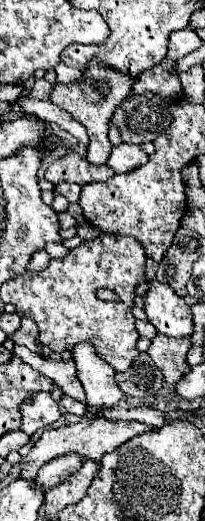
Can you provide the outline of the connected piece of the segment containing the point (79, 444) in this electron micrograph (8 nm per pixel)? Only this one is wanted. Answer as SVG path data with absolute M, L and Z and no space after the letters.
M93 418L93 420L81 420L79 424L73 426L61 426L61 428L49 428L43 432L43 436L33 444L33 448L29 450L27 456L23 456L21 462L21 477L25 479L34 479L39 472L39 468L43 464L47 464L49 460L57 458L57 456L67 456L67 454L79 454L83 458L91 458L91 460L101 460L105 454L117 450L121 444L125 444L127 440L131 440L137 434L143 432L151 432L153 426L147 426L143 422L135 422L135 420L119 420L119 422L109 422L103 418Z

